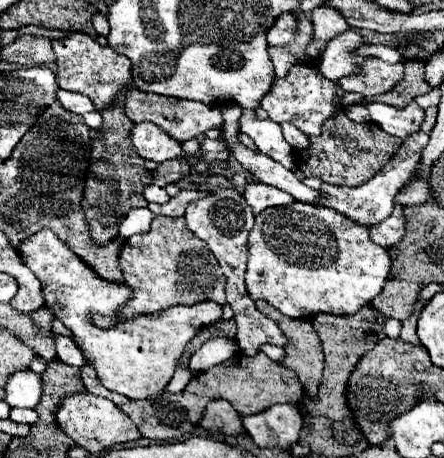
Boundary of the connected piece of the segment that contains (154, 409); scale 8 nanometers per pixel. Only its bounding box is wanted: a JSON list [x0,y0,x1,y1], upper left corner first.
[120,355,304,441]

